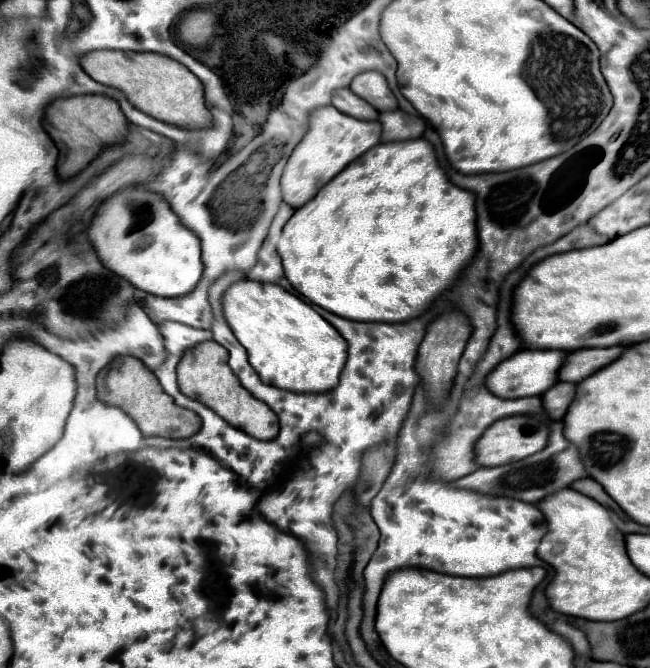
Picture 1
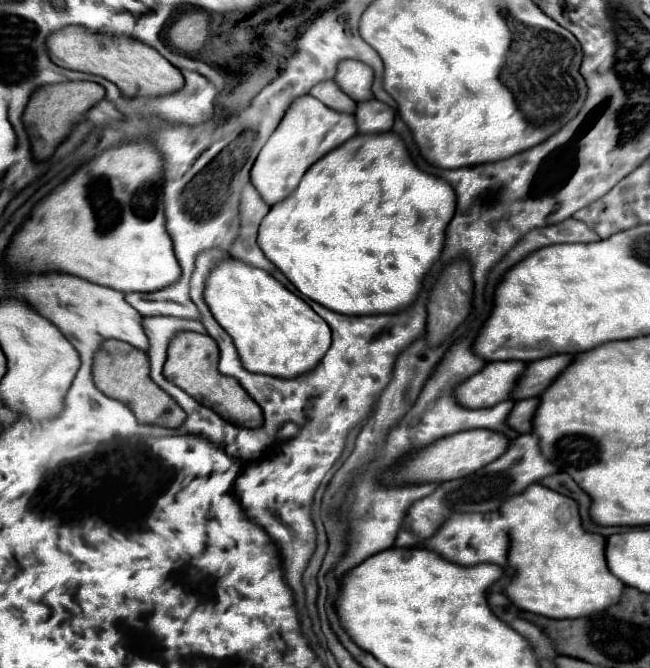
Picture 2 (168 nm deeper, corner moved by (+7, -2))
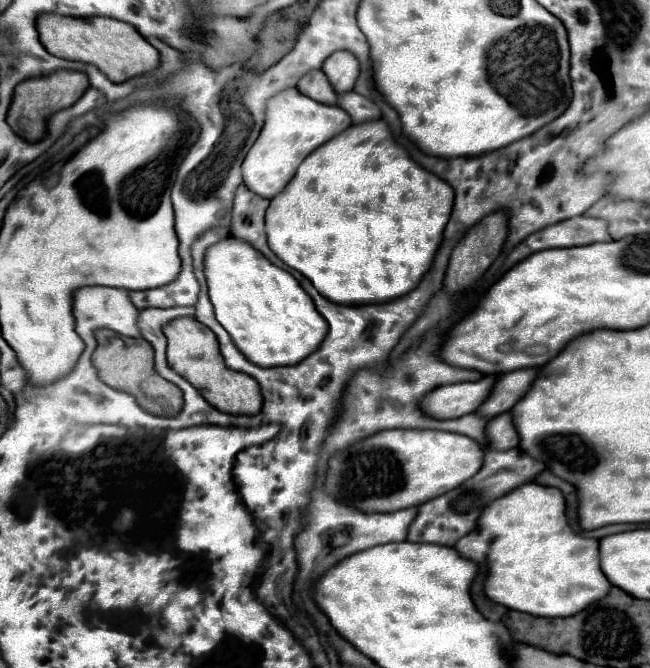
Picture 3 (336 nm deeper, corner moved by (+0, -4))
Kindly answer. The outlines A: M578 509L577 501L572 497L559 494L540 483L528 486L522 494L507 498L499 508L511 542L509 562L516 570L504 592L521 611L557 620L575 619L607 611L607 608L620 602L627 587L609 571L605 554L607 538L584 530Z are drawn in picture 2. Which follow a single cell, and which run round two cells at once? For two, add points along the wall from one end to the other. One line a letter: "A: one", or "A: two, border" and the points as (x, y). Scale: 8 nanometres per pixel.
A: one

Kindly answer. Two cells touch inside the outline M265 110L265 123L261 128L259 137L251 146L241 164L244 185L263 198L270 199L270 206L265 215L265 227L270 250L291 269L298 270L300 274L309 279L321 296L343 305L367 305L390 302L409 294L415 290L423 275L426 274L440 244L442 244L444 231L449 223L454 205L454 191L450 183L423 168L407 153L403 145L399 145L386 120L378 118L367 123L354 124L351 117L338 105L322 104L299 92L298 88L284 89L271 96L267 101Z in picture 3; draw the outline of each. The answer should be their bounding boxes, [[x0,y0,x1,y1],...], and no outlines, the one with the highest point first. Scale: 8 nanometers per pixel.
[[241,88,352,198],[265,118,454,305]]

